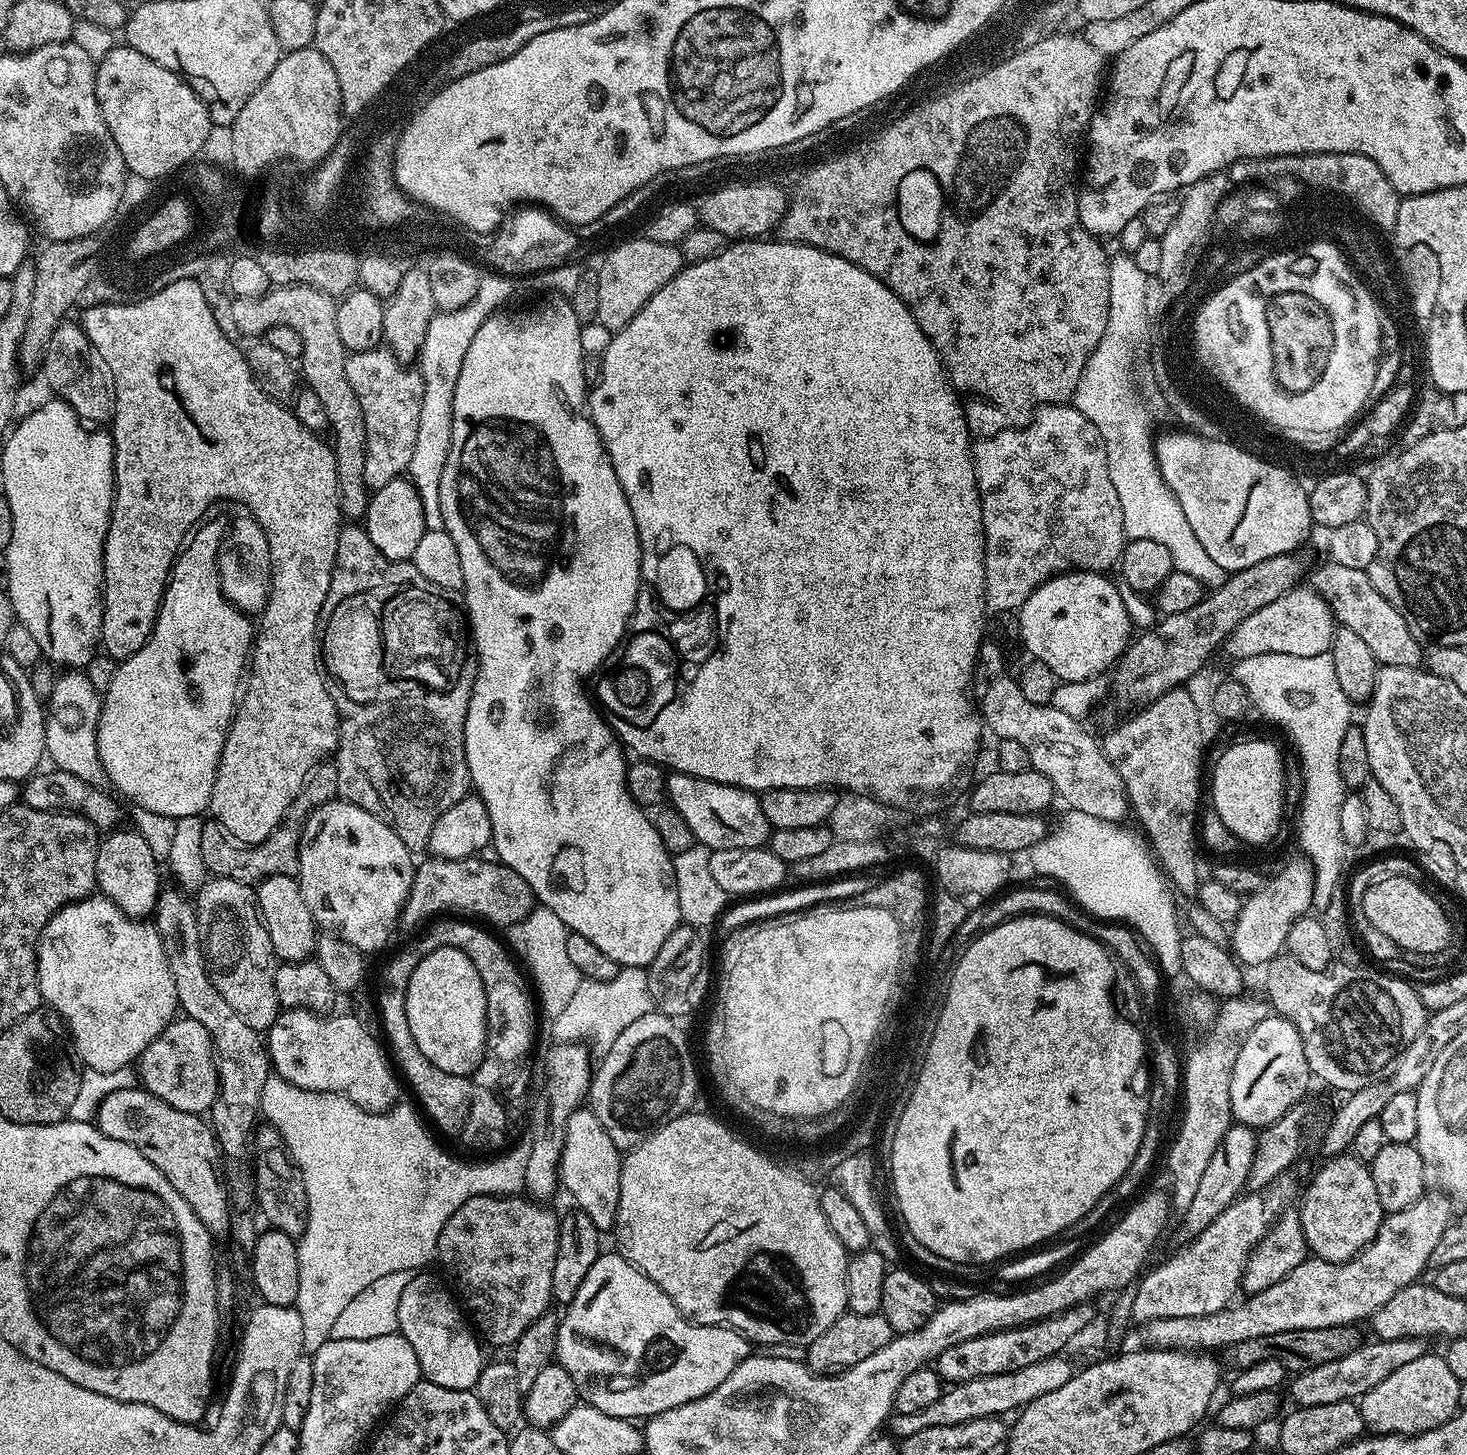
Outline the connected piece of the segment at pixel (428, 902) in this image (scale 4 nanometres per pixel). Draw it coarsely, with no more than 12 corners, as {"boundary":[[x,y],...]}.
{"boundary":[[479,855],[415,865],[401,925],[459,914],[507,930],[530,886]]}

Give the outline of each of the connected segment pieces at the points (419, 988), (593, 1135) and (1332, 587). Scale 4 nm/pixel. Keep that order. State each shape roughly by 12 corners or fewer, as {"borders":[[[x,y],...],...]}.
{"borders":[[[457,948],[421,956],[406,986],[418,1050],[471,1077],[487,1046],[486,990]],[[591,1107],[566,1122],[560,1183],[608,1234],[622,1152]],[[1331,562],[1310,587],[1377,665],[1420,668],[1406,618],[1367,571]]]}

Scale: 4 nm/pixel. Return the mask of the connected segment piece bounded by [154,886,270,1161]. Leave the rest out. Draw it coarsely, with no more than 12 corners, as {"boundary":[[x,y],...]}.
{"boundary":[[160,891],[179,1011],[212,1039],[225,1161],[249,1159],[270,1075],[261,1033],[205,970],[195,903]]}

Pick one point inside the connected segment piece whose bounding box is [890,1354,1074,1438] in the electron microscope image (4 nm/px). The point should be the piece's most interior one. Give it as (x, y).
(992, 1396)

